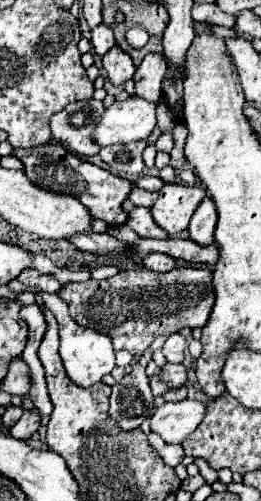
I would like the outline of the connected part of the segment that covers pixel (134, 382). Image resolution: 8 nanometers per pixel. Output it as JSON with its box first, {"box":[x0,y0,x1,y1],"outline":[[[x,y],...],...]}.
{"box":[109,350,153,430],"outline":[[[145,350],[139,362],[123,376],[121,382],[113,386],[109,402],[109,418],[123,422],[123,430],[139,428],[139,424],[153,416],[153,394],[149,388],[149,378],[145,366],[151,360],[151,352]]]}

